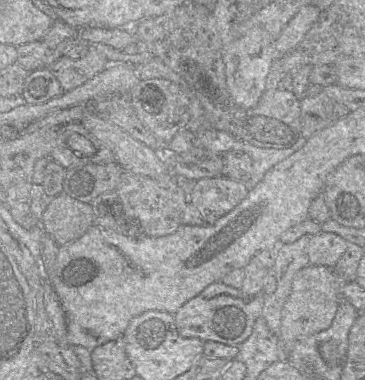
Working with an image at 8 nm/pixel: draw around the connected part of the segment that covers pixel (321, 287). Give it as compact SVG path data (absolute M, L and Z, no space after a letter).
M308 264L295 274L291 293L282 309L281 325L278 331L284 350L284 359L296 341L330 327L340 302L340 295L336 291L336 280L338 276L332 268L320 265Z

